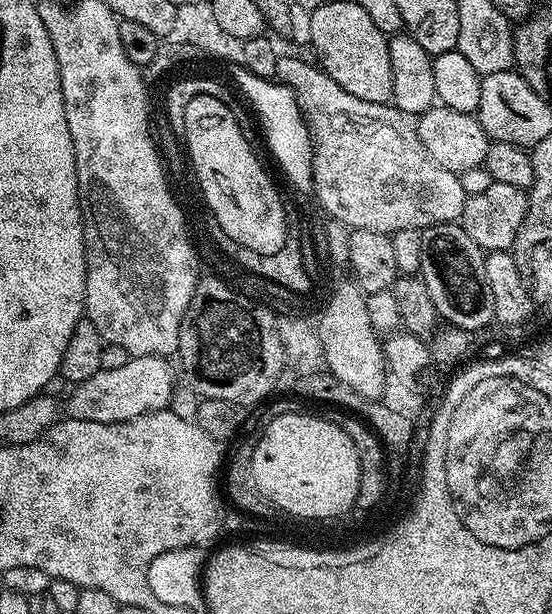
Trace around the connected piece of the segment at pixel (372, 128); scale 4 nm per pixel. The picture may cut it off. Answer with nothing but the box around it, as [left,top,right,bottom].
[276,56,468,235]

